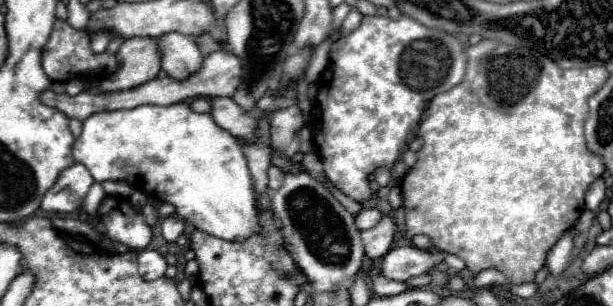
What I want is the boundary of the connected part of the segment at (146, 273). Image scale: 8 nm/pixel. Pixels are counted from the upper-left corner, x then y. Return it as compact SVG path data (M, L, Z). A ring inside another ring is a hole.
M144 249L144 251L138 251L138 267L140 267L140 275L144 279L152 281L166 273L168 263L162 253L158 253L154 249Z

